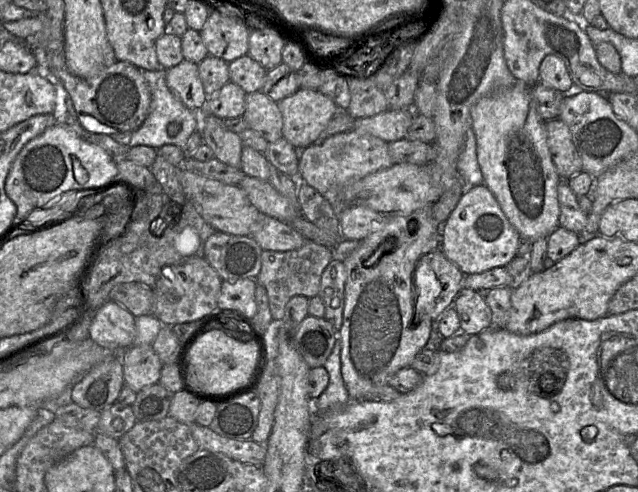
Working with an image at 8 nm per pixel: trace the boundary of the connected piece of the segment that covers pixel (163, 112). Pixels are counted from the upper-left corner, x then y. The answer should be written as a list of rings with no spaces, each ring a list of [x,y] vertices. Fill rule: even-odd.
[[[165,69],[156,71],[143,71],[144,78],[151,93],[149,113],[142,125],[133,133],[129,131],[111,135],[111,138],[122,145],[129,147],[146,145],[158,149],[164,145],[175,145],[185,152],[185,145],[189,136],[199,131],[201,127],[200,111],[187,108],[168,88],[165,78]],[[169,123],[178,123],[180,130],[177,135],[169,136],[167,126]]]

